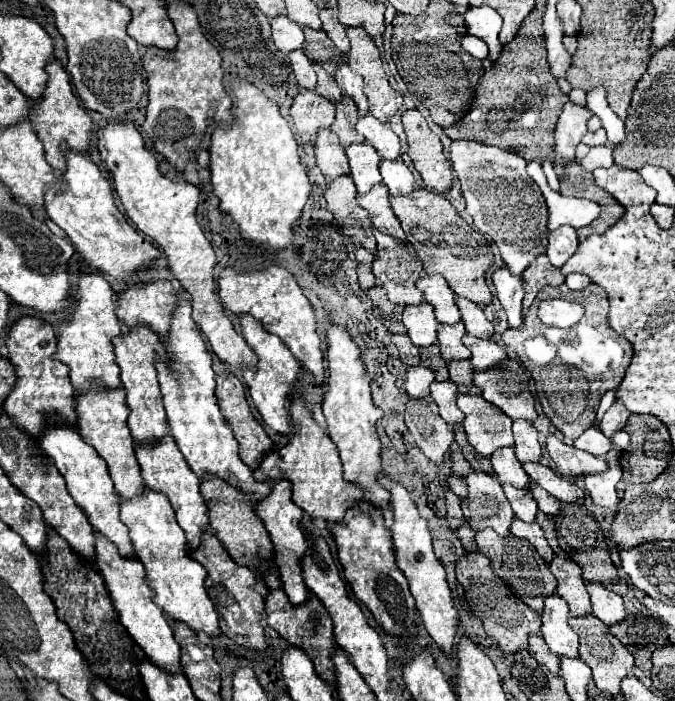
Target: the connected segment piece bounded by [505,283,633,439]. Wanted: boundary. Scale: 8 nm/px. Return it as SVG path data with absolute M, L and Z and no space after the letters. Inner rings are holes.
M595 283L581 291L571 291L567 285L543 287L535 303L523 317L523 325L517 329L507 329L505 347L509 347L511 343L511 349L515 353L527 355L519 357L519 361L531 371L541 409L551 419L553 427L561 431L567 439L577 439L585 429L591 427L597 415L601 395L623 381L625 369L629 367L633 357L631 343L609 327L607 313L609 297ZM553 297L581 303L585 307L583 319L565 331L545 331L545 325L537 317L537 307L543 299ZM595 380L602 380L603 383L598 390L592 391L591 384Z

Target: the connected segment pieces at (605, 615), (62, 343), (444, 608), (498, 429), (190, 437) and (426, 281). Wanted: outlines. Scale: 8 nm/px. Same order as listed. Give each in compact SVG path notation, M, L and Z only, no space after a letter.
M587 583L587 591L591 595L591 605L593 605L593 615L599 617L605 625L615 625L625 619L625 607L623 599L607 589L601 583Z
M79 275L79 289L77 289L77 307L67 323L59 325L59 343L55 357L69 365L71 385L79 393L83 393L91 381L97 381L105 389L121 387L119 367L115 363L115 349L113 337L119 337L121 325L115 315L115 301L113 289L101 275Z
M383 473L379 477L379 485L391 493L391 509L393 509L393 515L395 515L393 517L393 543L395 543L397 565L403 571L403 575L407 577L407 581L409 581L411 595L415 597L417 609L421 611L423 625L425 625L427 633L433 637L433 641L437 643L437 647L445 655L451 655L451 651L455 647L457 627L459 627L459 613L457 613L457 607L453 603L451 589L449 589L449 585L445 581L445 569L439 563L439 559L435 557L435 553L433 553L427 521L421 519L411 495L407 493L407 489L403 485L391 481Z
M459 393L457 405L465 415L463 429L467 441L479 455L489 457L495 449L513 447L511 421L501 413L501 409L489 405L481 395L471 393Z
M185 293L179 295L177 311L173 313L171 331L165 341L169 345L169 365L159 361L159 383L163 393L163 405L167 413L167 423L171 429L171 435L175 443L179 445L179 451L187 459L191 471L203 479L203 475L211 473L221 477L225 483L245 491L253 493L257 501L265 499L271 493L269 481L255 481L253 471L239 459L237 455L237 441L225 423L217 397L215 397L215 373L211 369L211 355L207 353L205 341L201 333L195 327L195 321L191 319L191 301Z
M425 275L421 279L417 279L415 283L425 299L435 307L435 317L439 323L459 323L461 321L461 315L459 315L459 309L453 301L453 291L451 287L443 281L441 275Z

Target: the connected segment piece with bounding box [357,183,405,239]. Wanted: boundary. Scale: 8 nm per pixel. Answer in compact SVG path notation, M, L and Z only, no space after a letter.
M383 183L373 185L373 189L365 195L357 195L357 201L363 209L369 211L369 217L371 217L371 223L373 223L375 229L379 229L385 235L405 239L405 233L403 233L395 213L391 211L389 191L385 189Z

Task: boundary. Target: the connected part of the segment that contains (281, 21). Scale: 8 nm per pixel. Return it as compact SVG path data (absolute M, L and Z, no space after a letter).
M277 15L273 19L269 19L271 23L271 31L273 31L273 43L277 45L279 51L295 51L301 49L305 35L301 31L301 27L293 21L289 21L287 15Z

